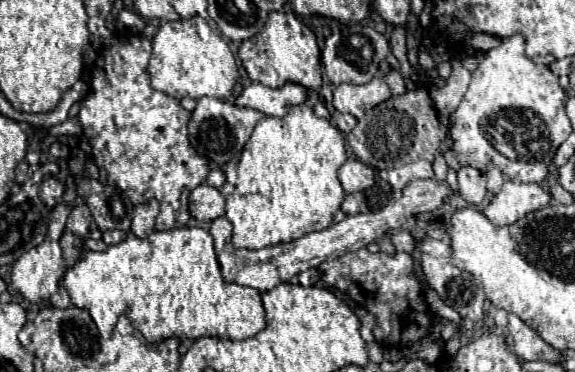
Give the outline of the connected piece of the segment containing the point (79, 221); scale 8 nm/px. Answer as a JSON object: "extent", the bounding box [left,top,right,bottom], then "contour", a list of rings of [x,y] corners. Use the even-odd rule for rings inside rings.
{"extent":[66,205,92,239],"contour":[[[80,205],[80,207],[74,207],[70,217],[68,217],[68,223],[66,223],[66,229],[72,231],[76,237],[82,237],[86,239],[88,237],[88,229],[90,229],[90,223],[92,223],[92,215],[90,215],[90,209],[86,205]]]}

